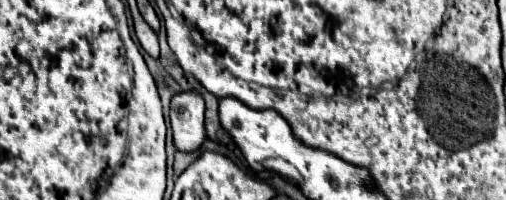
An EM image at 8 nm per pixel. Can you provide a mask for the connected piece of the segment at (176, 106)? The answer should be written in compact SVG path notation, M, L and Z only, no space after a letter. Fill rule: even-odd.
M184 91L172 97L170 123L174 131L174 147L182 153L194 153L206 139L204 101L198 93Z

